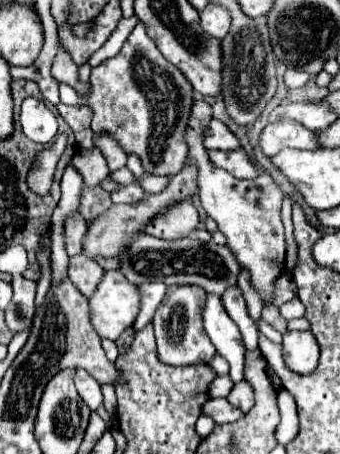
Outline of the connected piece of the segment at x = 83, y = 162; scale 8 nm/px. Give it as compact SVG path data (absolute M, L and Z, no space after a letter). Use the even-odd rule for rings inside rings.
M80 148L76 150L74 158L72 158L72 166L84 176L84 184L88 188L98 186L106 176L108 176L108 166L106 166L106 158L100 152L100 148Z

